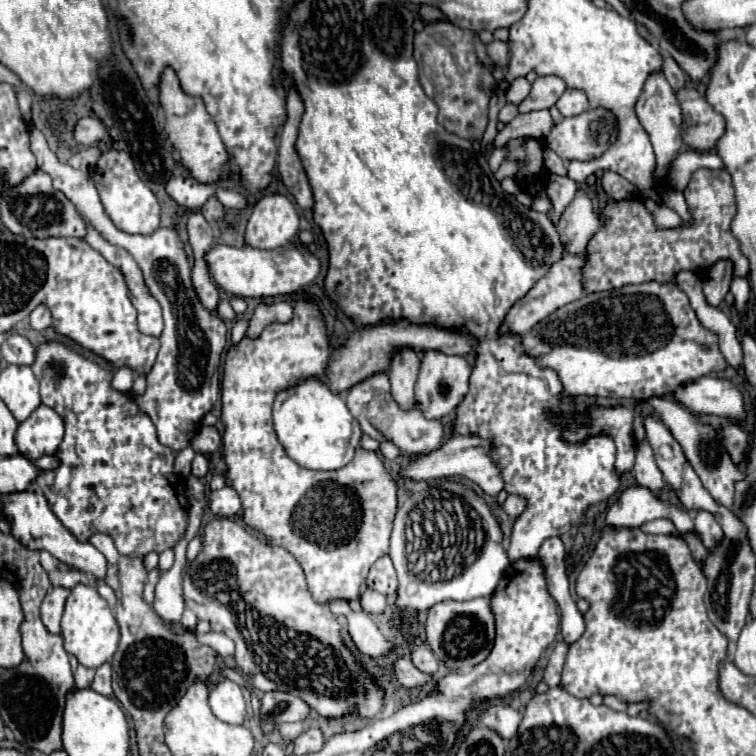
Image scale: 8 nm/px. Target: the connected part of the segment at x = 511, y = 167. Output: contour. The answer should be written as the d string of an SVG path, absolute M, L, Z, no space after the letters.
M504 160L502 164L500 164L500 168L494 172L494 178L498 180L498 182L502 182L504 178L512 178L516 172L520 170L520 164L516 164L516 162L512 162L512 160Z

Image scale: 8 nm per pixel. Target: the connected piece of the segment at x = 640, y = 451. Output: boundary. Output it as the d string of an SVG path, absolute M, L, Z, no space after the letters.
M642 440L636 448L636 464L634 464L634 478L638 484L658 492L666 486L662 472L658 470L656 462L654 462L654 454L652 448L646 440Z

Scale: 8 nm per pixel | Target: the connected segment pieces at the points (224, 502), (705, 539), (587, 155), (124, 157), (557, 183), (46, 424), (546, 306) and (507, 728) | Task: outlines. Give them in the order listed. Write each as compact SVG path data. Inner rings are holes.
M230 486L220 490L212 490L210 494L210 510L218 517L234 517L242 510L242 502L238 492Z
M698 512L694 522L696 522L696 534L698 534L698 538L702 540L702 544L708 550L712 550L720 542L720 536L722 536L720 524L716 522L716 518L710 512Z
M592 108L582 114L564 118L546 136L546 146L564 160L594 160L600 158L618 138L618 120L606 108Z
M108 150L100 156L94 172L92 182L100 194L100 200L104 204L106 214L116 224L116 228L128 232L128 234L152 234L160 224L160 204L152 190L144 186L140 180L132 158L128 152L122 150Z
M556 174L550 176L548 186L546 186L546 194L548 194L548 196L552 198L552 202L554 202L554 210L552 210L552 214L550 214L550 220L552 220L554 226L558 224L560 214L562 214L562 212L566 210L566 206L572 202L572 198L574 198L574 194L576 194L576 188L578 188L578 184L576 184L572 178L568 178L568 176L556 176Z
M40 404L16 430L16 446L26 458L40 458L46 454L56 454L60 440L64 436L64 422L52 408Z
M564 254L558 262L552 264L552 268L546 272L544 278L540 278L526 296L522 296L520 300L514 302L514 306L508 310L508 314L504 316L498 334L512 334L512 336L524 336L524 332L532 330L532 326L536 326L540 320L544 320L546 316L550 316L554 310L570 304L572 300L578 300L584 290L582 290L582 266L584 266L586 258L584 256L568 256Z
M506 704L488 706L478 716L480 724L484 724L484 726L496 730L496 732L500 732L500 736L506 738L506 740L510 740L516 734L516 728L520 726L520 720L522 720L522 716L514 708L510 708Z

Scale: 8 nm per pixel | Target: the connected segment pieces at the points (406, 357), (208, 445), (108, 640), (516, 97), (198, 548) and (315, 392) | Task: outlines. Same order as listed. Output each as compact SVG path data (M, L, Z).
M396 348L390 360L390 384L392 396L402 408L412 408L414 404L414 384L420 368L420 356L412 348Z
M202 426L198 434L192 438L192 448L194 452L200 454L212 454L220 448L220 434L214 426Z
M78 584L70 590L66 598L64 614L62 614L62 638L64 650L78 658L78 662L86 668L98 668L104 662L110 662L120 640L120 630L108 602L96 592L94 586Z
M516 78L510 86L508 86L508 90L506 90L506 100L510 102L510 104L520 104L526 96L528 96L528 92L530 92L530 84L528 84L528 80L526 78Z
M196 534L196 536L194 536L190 542L188 542L188 554L186 554L188 564L192 564L192 562L196 560L196 556L202 552L202 542L204 542L202 534Z
M312 376L300 380L294 388L282 390L274 398L272 406L274 428L286 454L304 468L310 470L336 470L348 464L360 444L360 424L350 414L346 402L334 394L324 380Z

